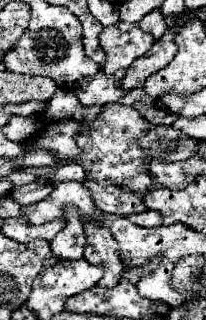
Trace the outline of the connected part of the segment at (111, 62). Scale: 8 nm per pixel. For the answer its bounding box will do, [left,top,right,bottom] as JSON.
[99,23,153,75]

